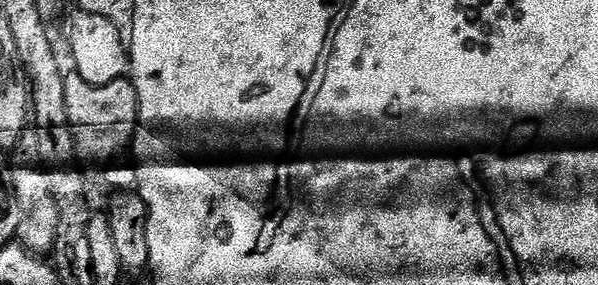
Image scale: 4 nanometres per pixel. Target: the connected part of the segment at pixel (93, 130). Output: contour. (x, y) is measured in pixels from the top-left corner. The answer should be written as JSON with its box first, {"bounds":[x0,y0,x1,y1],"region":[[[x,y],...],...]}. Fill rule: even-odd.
{"bounds":[63,70,141,165],"region":[[[76,70],[70,71],[65,78],[63,94],[67,94],[67,118],[71,122],[73,141],[77,147],[77,156],[89,164],[108,165],[112,156],[117,156],[125,147],[130,147],[137,134],[137,117],[141,111],[135,86],[127,78],[118,78],[106,84],[92,84]]]}

